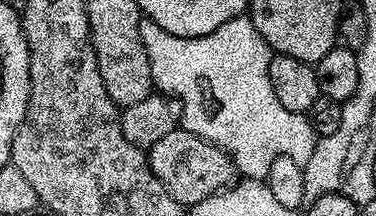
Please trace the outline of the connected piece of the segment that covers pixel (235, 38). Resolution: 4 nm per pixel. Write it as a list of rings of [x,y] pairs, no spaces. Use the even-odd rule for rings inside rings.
[[[146,16],[140,17],[139,27],[141,44],[145,44],[145,52],[149,56],[154,89],[179,99],[183,105],[182,129],[225,150],[236,171],[247,180],[266,179],[269,168],[273,168],[273,160],[281,156],[289,156],[289,160],[297,160],[299,166],[306,167],[309,156],[313,156],[315,151],[317,135],[306,114],[281,108],[281,100],[273,96],[273,84],[269,84],[269,64],[273,51],[265,44],[261,32],[253,28],[250,17],[240,16],[229,20],[221,24],[221,28],[200,38],[173,36],[165,32],[161,24]]]

